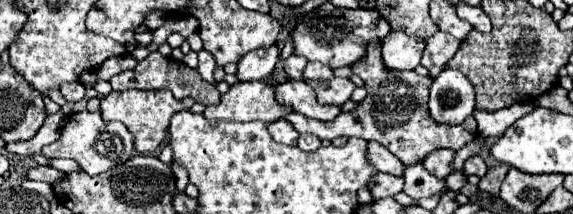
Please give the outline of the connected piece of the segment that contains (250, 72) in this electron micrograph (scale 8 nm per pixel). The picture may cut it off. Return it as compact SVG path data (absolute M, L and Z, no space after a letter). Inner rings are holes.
M277 46L253 50L239 60L237 78L239 80L265 80L273 72L277 58L279 58Z

